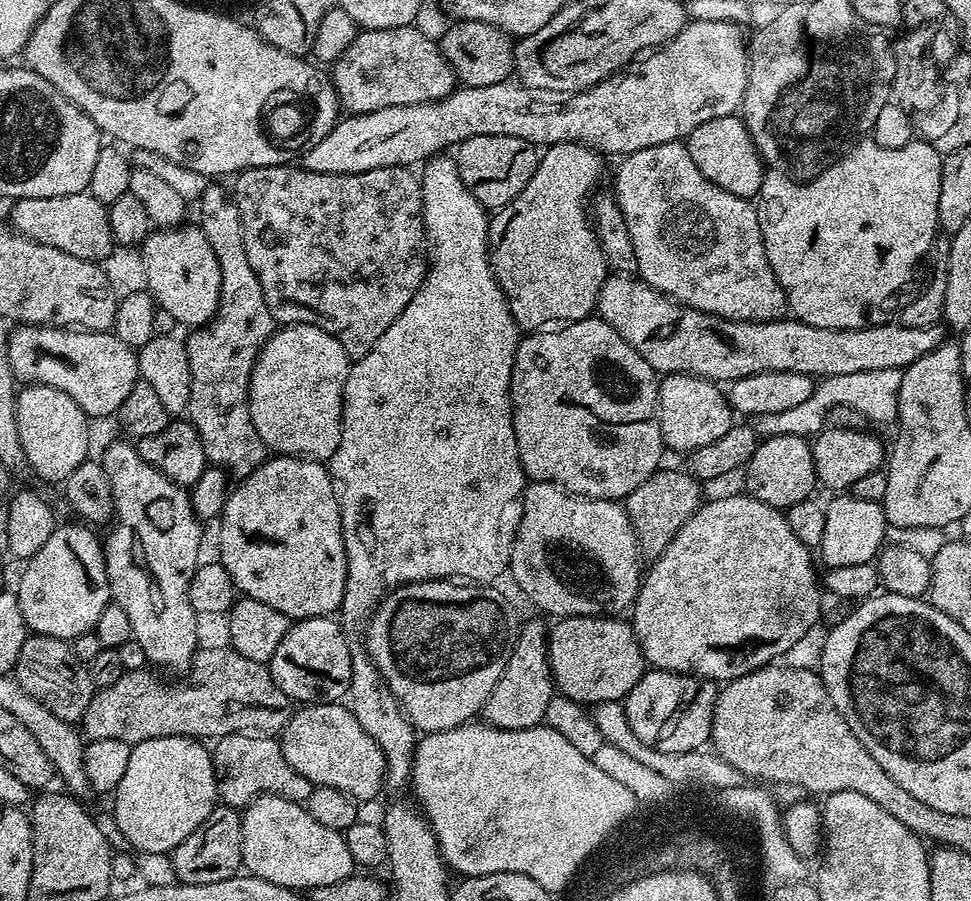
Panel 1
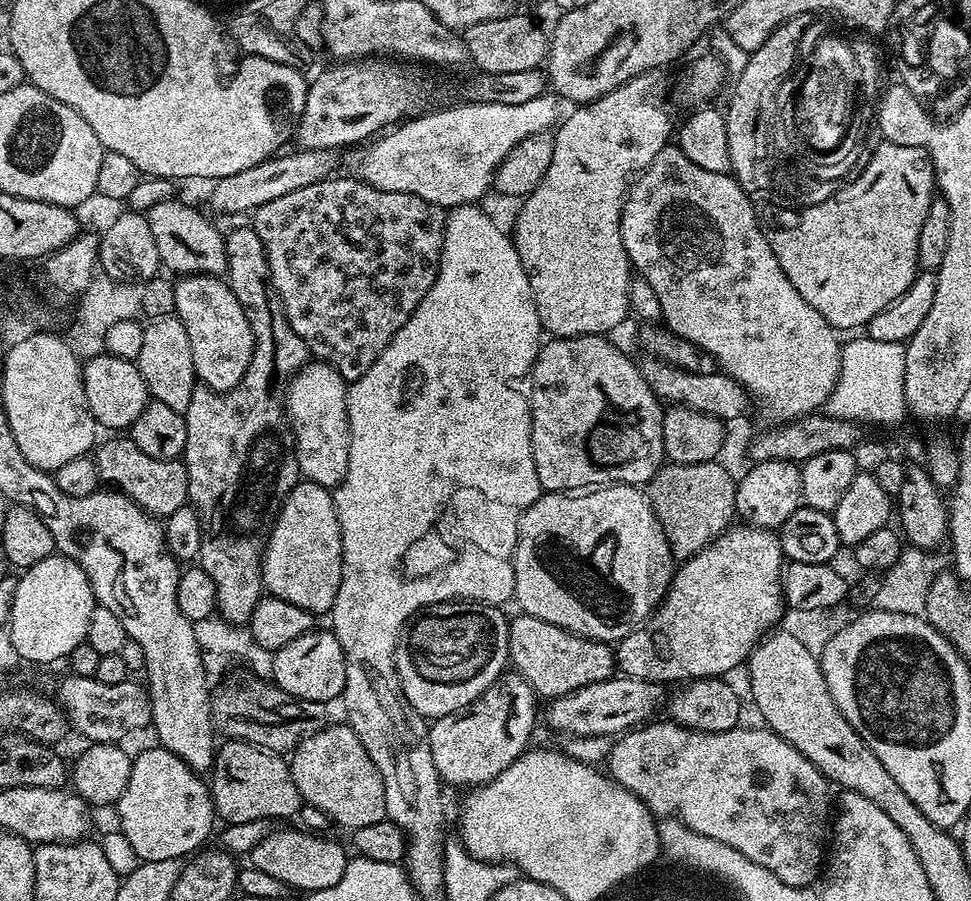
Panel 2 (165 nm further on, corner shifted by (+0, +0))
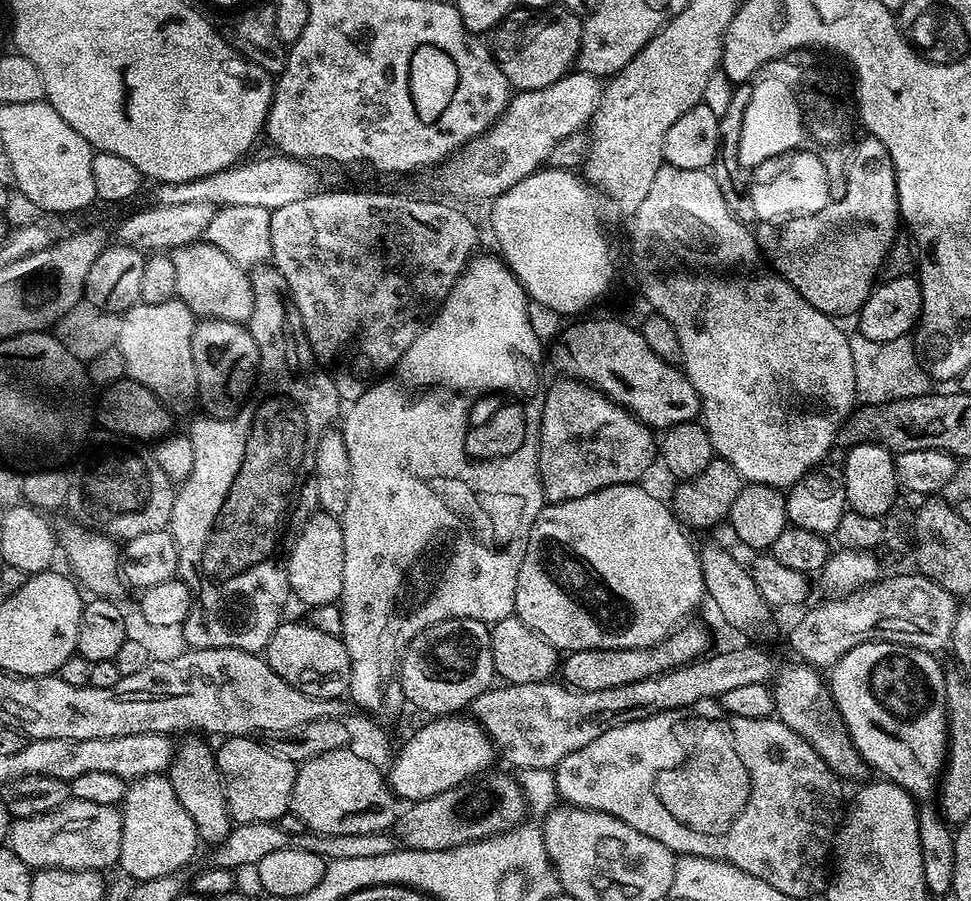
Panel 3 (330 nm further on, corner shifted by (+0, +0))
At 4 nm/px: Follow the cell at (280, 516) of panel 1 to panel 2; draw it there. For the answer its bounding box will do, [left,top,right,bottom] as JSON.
[260,482,344,614]

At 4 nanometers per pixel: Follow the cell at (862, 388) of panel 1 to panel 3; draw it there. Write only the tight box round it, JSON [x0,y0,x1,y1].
[849,332,932,404]

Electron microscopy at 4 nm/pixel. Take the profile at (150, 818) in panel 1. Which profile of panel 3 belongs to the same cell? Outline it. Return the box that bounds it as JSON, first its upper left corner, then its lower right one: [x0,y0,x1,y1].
[119,775,201,882]

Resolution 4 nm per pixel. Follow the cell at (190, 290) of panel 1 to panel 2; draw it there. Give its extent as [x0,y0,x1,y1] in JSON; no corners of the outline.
[174,276,254,392]

